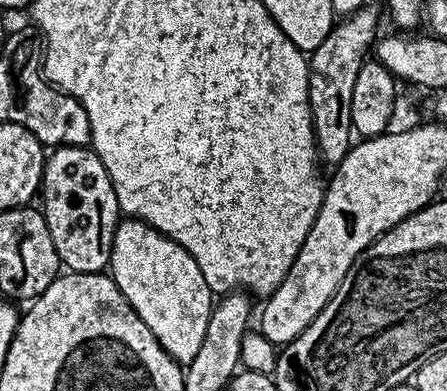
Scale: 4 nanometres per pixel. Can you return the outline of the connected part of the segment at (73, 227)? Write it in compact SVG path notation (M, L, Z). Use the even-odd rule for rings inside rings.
M88 146L53 147L44 161L42 200L43 196L42 211L61 265L70 272L104 272L112 258L114 230L122 213L110 174L98 154Z

